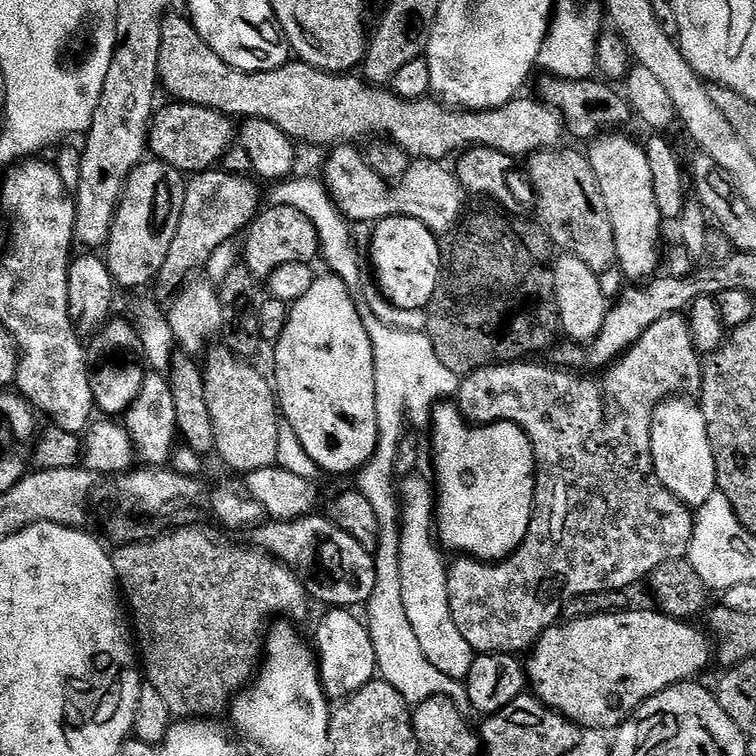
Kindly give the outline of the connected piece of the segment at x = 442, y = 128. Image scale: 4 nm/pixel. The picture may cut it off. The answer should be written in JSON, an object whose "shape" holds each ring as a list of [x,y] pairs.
{"shape":[[[165,15],[162,22],[162,46],[158,54],[159,83],[169,92],[173,101],[194,106],[206,106],[219,112],[225,112],[233,118],[265,120],[293,141],[304,144],[328,144],[339,146],[345,142],[367,141],[369,138],[383,138],[397,144],[410,158],[417,160],[447,161],[470,148],[489,148],[506,155],[518,155],[521,158],[534,152],[543,152],[555,148],[561,143],[560,135],[565,135],[565,125],[559,112],[539,99],[523,100],[517,98],[500,108],[487,108],[481,112],[461,110],[449,106],[436,98],[407,100],[384,86],[373,86],[356,74],[337,74],[324,72],[303,62],[289,62],[265,72],[243,72],[230,66],[198,34],[187,15]]]}

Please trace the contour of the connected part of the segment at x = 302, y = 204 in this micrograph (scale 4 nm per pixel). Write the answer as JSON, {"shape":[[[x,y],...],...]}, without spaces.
{"shape":[[[298,176],[287,179],[279,183],[272,192],[272,201],[275,205],[287,208],[302,215],[311,222],[312,228],[318,235],[320,242],[321,259],[325,260],[327,268],[333,275],[339,277],[351,294],[359,295],[362,272],[356,260],[356,252],[352,244],[351,225],[344,219],[340,211],[334,206],[332,199],[329,198],[328,191],[324,188],[321,179],[310,176],[298,178]]]}

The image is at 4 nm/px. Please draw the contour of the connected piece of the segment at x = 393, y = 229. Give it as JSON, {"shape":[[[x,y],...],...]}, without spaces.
{"shape":[[[387,216],[375,225],[372,268],[384,296],[404,312],[427,309],[440,281],[440,240],[422,222],[405,216]]]}

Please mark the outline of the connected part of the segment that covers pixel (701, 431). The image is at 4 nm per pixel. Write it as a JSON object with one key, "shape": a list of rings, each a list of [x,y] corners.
{"shape":[[[669,398],[652,414],[652,468],[666,490],[670,490],[689,509],[701,508],[718,491],[714,454],[710,450],[706,422],[699,407],[688,398]]]}

